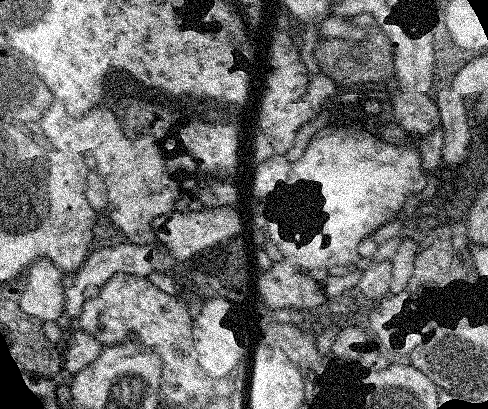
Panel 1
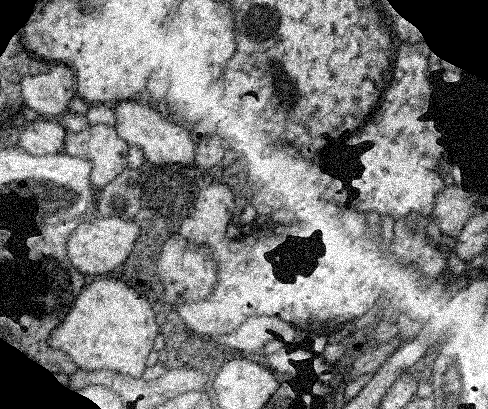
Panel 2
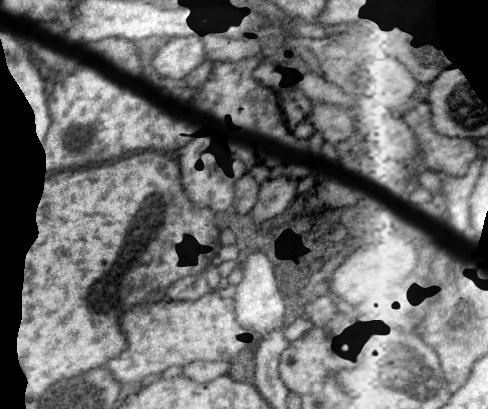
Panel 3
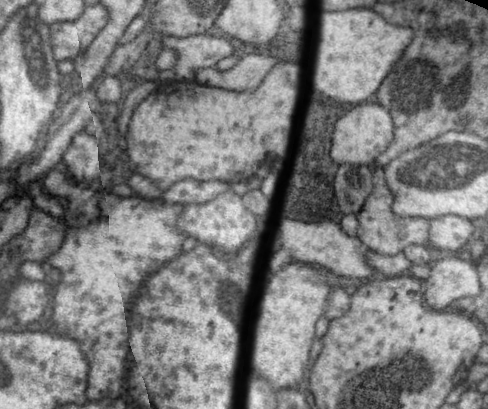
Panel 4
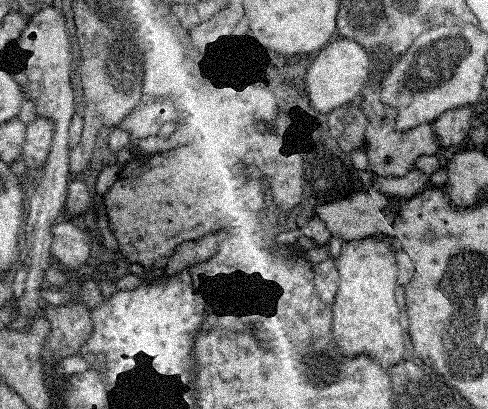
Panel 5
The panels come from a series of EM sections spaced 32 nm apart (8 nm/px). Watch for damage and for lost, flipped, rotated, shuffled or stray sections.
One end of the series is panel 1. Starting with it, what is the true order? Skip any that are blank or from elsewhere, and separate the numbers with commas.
1, 3, 5, 4, 2

